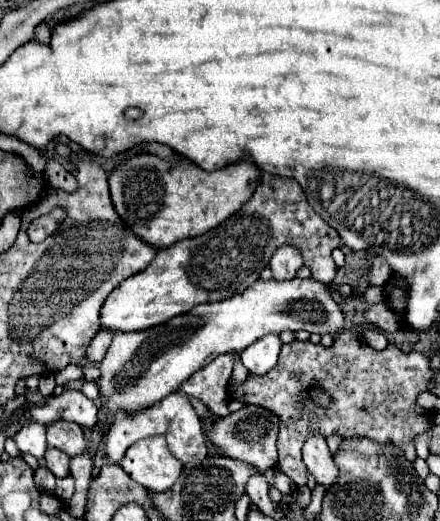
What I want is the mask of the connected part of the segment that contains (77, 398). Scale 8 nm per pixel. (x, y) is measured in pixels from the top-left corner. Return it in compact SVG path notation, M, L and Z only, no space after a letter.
M65 391L59 397L47 397L47 403L43 407L35 405L31 409L27 409L25 413L29 413L33 417L33 421L41 421L41 423L51 423L57 419L67 419L85 427L95 427L97 423L97 405L95 401L87 399L81 391Z

